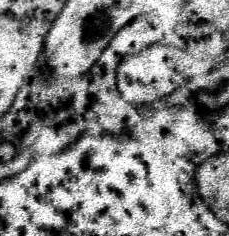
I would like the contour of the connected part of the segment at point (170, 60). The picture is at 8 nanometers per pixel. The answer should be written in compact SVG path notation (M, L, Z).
M152 44L150 48L142 52L124 56L124 60L120 62L116 70L116 84L118 84L122 98L130 104L146 104L146 102L154 102L154 100L168 96L170 92L174 92L178 86L182 86L190 78L186 60L188 58L182 50L164 46L164 44Z

